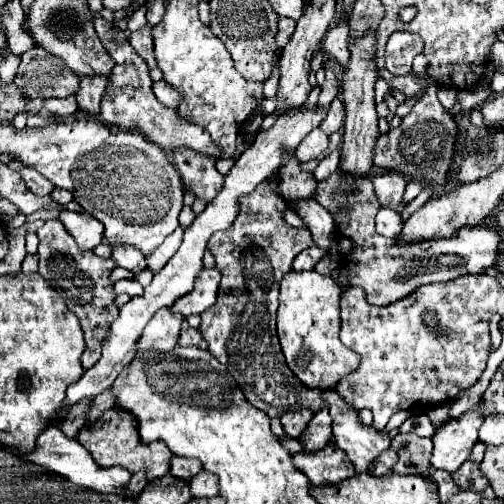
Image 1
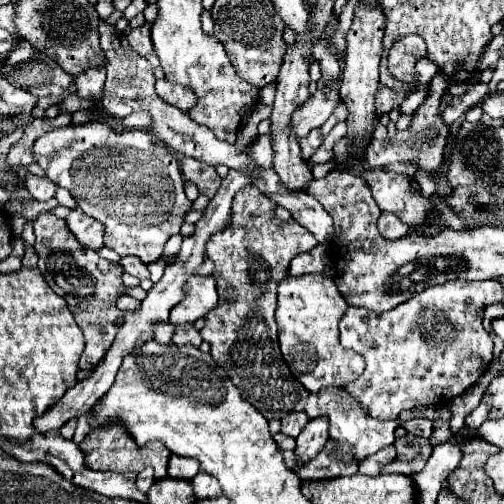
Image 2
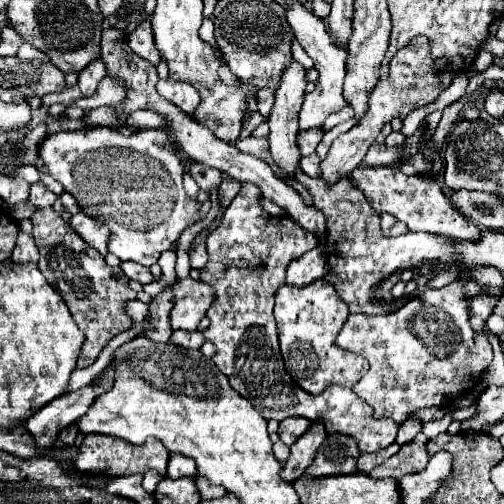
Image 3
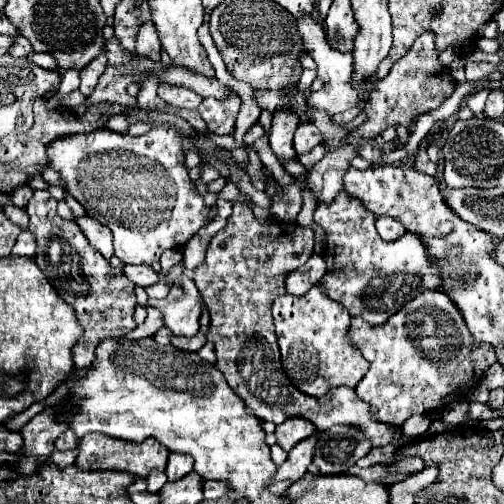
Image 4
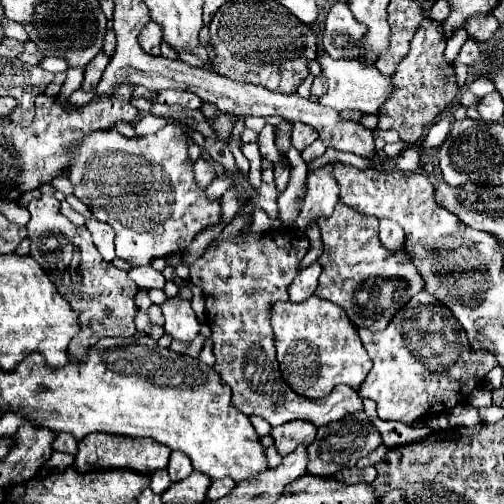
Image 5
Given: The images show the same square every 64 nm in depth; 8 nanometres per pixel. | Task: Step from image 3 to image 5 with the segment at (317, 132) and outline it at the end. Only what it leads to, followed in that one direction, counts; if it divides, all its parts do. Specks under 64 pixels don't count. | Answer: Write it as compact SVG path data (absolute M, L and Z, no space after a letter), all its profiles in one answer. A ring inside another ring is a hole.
M294 122L294 124L292 124L292 146L296 146L298 150L304 150L304 148L310 146L316 138L318 138L318 132L316 132L312 126L300 124L300 122Z

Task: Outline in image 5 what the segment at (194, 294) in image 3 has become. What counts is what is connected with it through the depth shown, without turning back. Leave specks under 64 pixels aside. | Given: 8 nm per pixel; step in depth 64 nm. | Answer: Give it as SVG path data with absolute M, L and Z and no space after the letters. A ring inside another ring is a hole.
M170 298L164 304L160 304L160 308L162 308L164 318L166 318L164 330L174 340L190 342L198 336L198 320L196 320L196 314L194 314L188 300Z

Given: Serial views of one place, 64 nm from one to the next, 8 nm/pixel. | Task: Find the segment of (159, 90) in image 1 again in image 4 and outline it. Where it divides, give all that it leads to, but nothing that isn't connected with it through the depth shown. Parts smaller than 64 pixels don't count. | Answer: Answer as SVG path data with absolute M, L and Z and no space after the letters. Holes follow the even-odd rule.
M160 84L158 88L158 94L160 98L166 102L166 104L172 104L174 108L198 108L198 104L202 102L202 98L188 90L188 88L178 88L178 86L168 86L168 84Z

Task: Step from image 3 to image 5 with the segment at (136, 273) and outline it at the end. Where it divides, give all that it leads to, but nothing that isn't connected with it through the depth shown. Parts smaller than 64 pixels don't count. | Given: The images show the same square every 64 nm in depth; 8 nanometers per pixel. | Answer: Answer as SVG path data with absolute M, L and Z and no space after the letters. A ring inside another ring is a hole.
M136 266L128 272L128 276L142 288L142 290L150 290L150 288L164 288L166 278L162 276L162 272L156 272L152 266Z

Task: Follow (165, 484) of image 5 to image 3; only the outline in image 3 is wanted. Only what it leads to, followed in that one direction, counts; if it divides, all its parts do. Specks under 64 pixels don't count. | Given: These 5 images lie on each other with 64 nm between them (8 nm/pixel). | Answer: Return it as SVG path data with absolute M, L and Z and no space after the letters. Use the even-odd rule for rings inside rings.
M148 470L146 474L144 474L144 482L142 482L142 486L144 486L144 490L146 492L156 492L156 484L162 480L164 476L160 476L158 472L152 472L152 470Z

